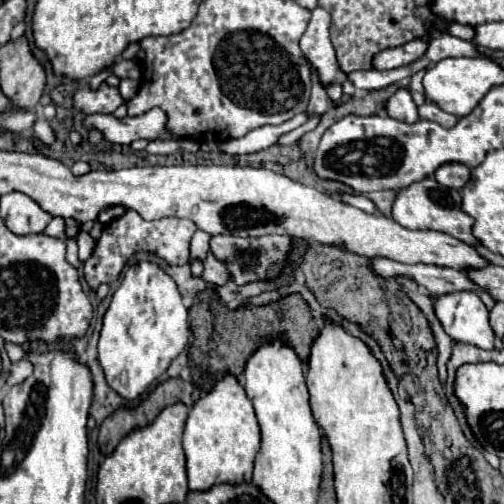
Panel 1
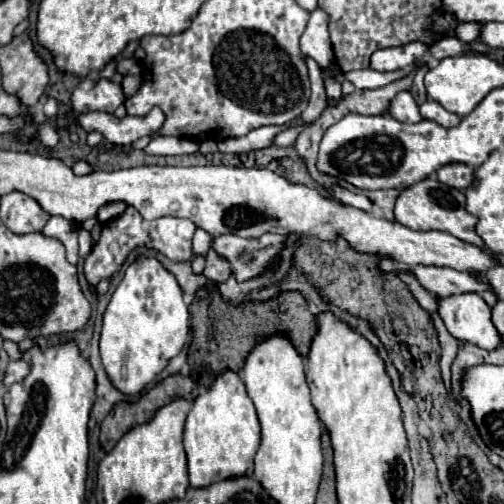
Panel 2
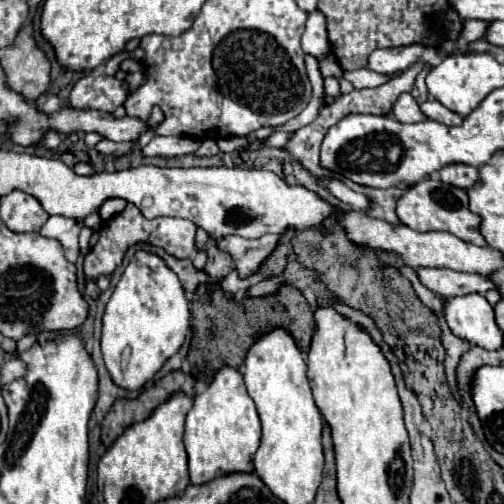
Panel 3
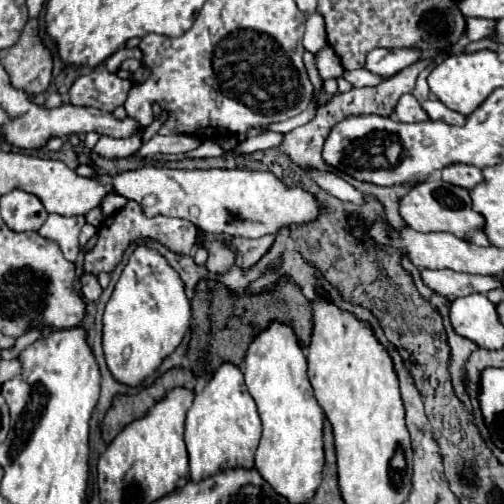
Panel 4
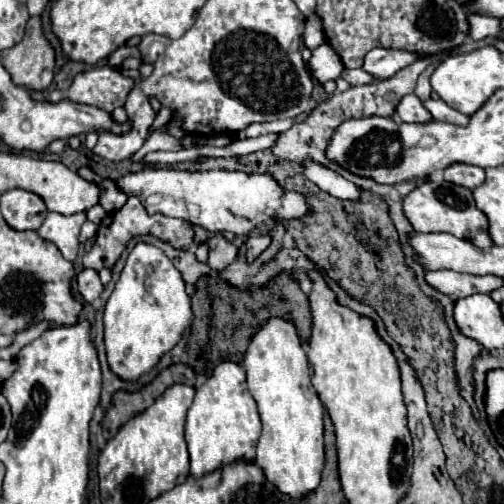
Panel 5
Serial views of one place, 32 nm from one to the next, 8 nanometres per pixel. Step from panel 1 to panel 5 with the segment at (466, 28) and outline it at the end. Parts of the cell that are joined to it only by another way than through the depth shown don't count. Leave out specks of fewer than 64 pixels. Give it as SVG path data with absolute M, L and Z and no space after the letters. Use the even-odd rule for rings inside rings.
M468 14L468 22L470 22L470 38L480 40L486 36L500 36L502 28L500 28L500 20L494 16L482 16L482 14Z

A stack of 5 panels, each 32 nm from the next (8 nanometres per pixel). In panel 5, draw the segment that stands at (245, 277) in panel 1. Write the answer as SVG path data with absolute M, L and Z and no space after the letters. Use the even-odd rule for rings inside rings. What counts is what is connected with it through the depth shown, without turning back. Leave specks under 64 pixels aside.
M258 236L258 238L246 238L244 240L246 244L246 252L248 252L248 260L254 260L268 244L270 244L270 238L268 236Z

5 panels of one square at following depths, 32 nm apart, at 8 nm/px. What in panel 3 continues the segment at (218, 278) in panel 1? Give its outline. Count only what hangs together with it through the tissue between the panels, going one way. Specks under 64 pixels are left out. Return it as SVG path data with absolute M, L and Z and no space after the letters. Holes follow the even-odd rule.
M210 242L208 244L208 262L206 262L206 272L214 278L224 278L230 270L232 270L232 256L224 250L218 248L218 242Z

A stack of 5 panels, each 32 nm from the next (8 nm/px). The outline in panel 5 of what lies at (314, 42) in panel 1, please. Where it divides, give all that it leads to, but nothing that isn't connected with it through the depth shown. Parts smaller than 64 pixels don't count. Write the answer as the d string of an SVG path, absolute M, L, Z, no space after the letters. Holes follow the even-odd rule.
M314 14L306 20L306 32L304 32L304 44L312 50L316 46L320 46L324 42L324 34L322 34L322 24L320 18Z

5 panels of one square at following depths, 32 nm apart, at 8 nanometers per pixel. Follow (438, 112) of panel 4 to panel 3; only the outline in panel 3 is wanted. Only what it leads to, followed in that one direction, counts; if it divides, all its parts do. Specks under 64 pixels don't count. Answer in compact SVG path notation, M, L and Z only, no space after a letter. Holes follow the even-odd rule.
M426 100L424 104L420 104L422 112L430 118L430 120L436 120L436 122L442 122L446 126L460 126L464 122L464 118L448 108L444 108L438 100Z

